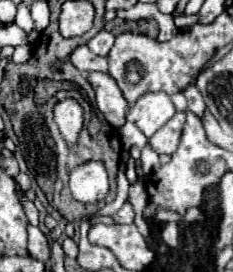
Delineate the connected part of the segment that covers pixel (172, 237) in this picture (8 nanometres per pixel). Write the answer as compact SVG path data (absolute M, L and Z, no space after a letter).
M166 223L164 227L162 227L162 231L160 231L160 235L162 235L162 241L170 247L170 249L178 249L178 235L180 235L180 227L176 225L176 223Z

